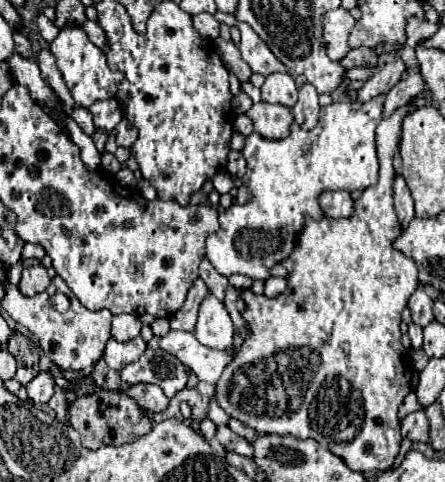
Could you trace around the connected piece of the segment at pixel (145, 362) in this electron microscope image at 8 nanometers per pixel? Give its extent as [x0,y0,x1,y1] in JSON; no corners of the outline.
[121,351,187,399]

